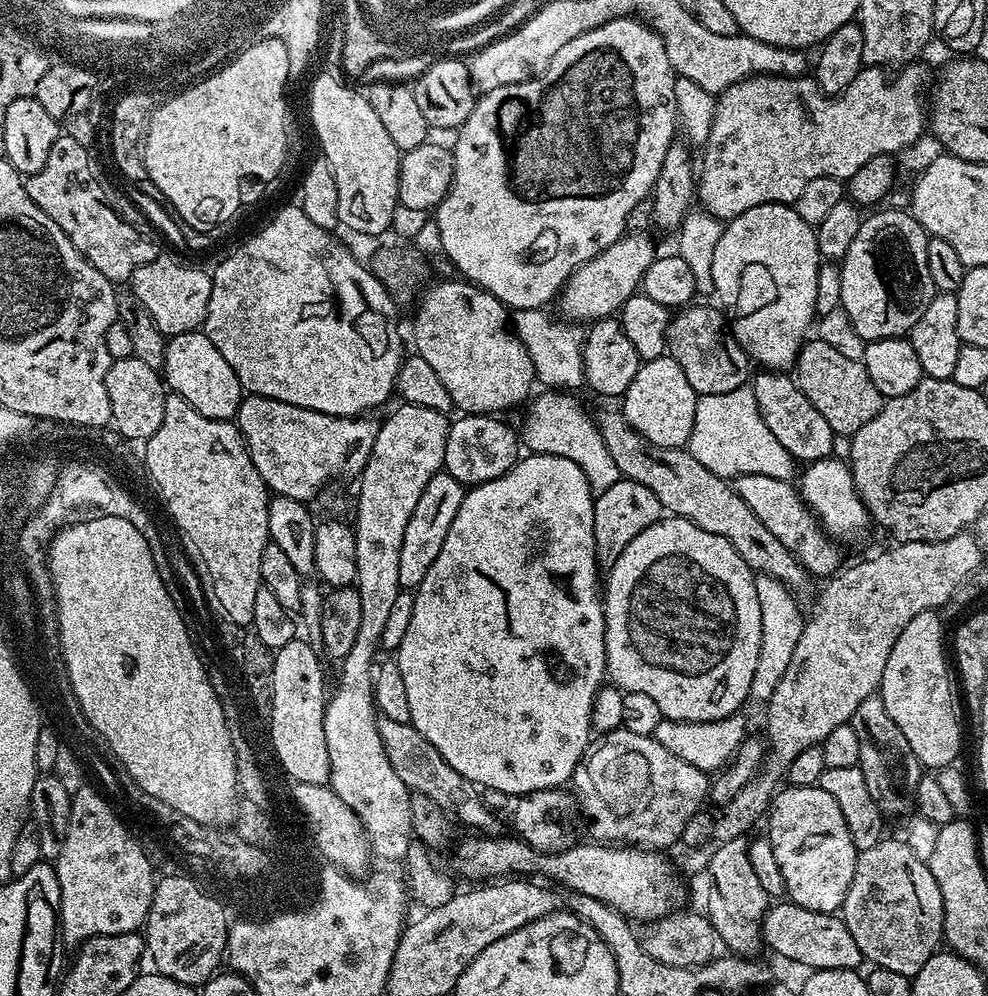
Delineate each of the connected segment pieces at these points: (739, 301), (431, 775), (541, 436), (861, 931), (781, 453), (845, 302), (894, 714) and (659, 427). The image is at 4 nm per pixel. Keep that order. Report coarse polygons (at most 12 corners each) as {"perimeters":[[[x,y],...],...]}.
{"perimeters":[[[791,204],[724,224],[714,296],[761,369],[814,324],[815,227]],[[380,716],[390,766],[409,791],[481,835],[503,835],[479,787],[413,728]],[[564,390],[527,405],[523,447],[578,462],[593,493],[622,477],[593,413]],[[903,839],[857,855],[842,919],[911,978],[941,947],[942,890]],[[751,387],[710,394],[710,471],[791,481]],[[873,211],[840,264],[865,340],[907,337],[938,289],[911,211]],[[936,610],[898,634],[878,693],[921,765],[964,728]],[[673,356],[645,360],[622,397],[626,422],[658,446],[696,428],[694,386]]]}

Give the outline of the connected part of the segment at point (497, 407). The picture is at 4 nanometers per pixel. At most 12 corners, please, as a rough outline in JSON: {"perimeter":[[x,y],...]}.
{"perimeter":[[440,280],[416,308],[415,355],[461,413],[533,395],[509,309]]}

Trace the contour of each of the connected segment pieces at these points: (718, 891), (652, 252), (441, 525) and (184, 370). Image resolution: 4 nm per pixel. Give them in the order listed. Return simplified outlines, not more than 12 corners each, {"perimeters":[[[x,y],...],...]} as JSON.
{"perimeters":[[[744,836],[716,844],[706,915],[729,953],[764,944],[770,898]],[[625,234],[564,283],[559,315],[619,313],[658,249]],[[443,470],[410,514],[401,589],[415,590],[434,566],[465,485]],[[202,330],[167,341],[162,376],[206,418],[232,420],[238,374]]]}

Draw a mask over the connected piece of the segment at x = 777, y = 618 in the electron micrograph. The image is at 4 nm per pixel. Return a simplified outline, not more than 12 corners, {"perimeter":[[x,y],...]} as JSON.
{"perimeter":[[756,576],[762,650],[752,696],[774,694],[806,619],[790,589]]}

